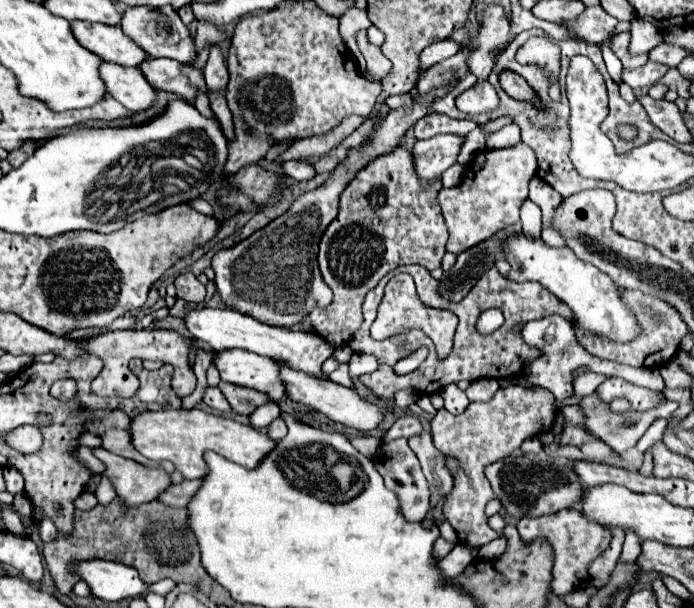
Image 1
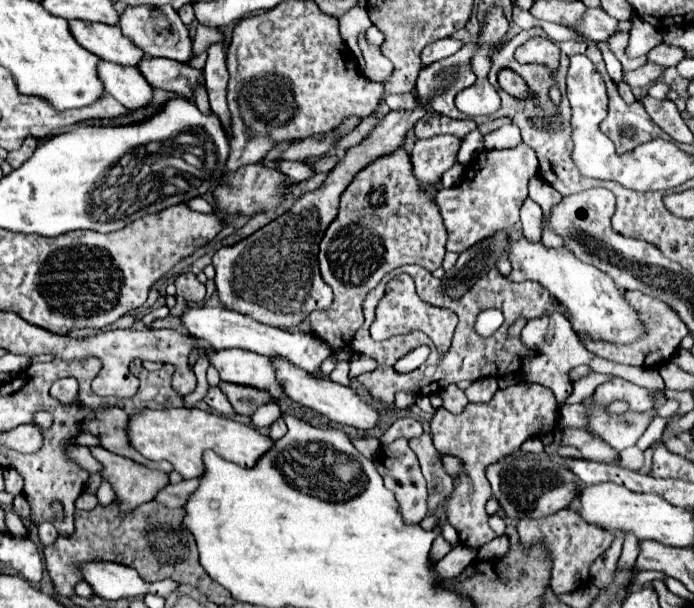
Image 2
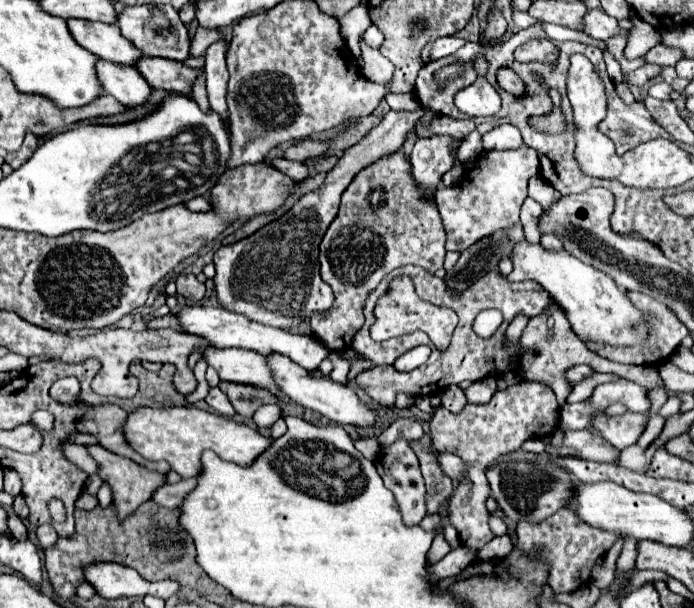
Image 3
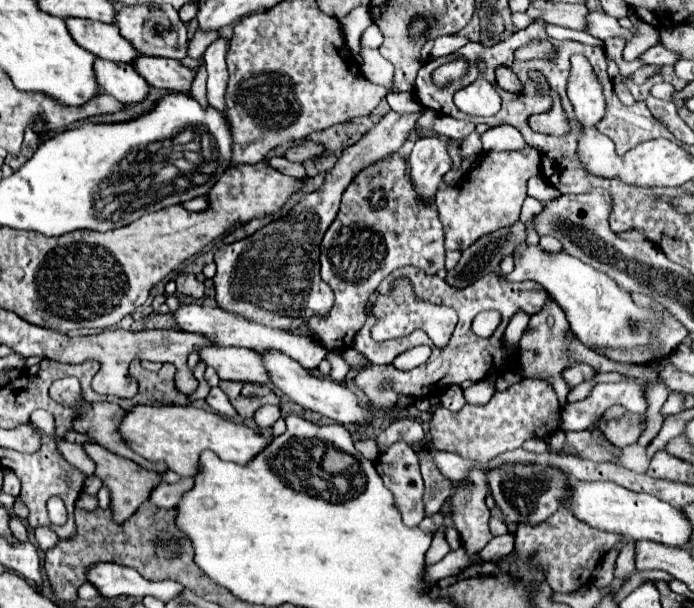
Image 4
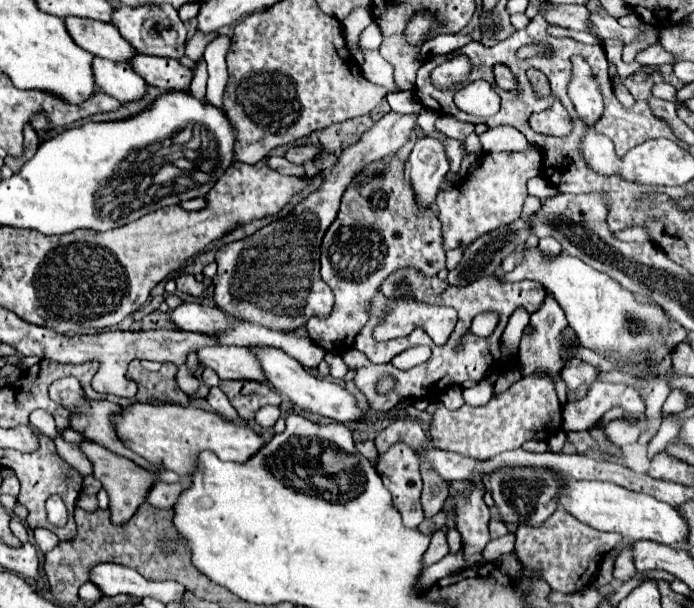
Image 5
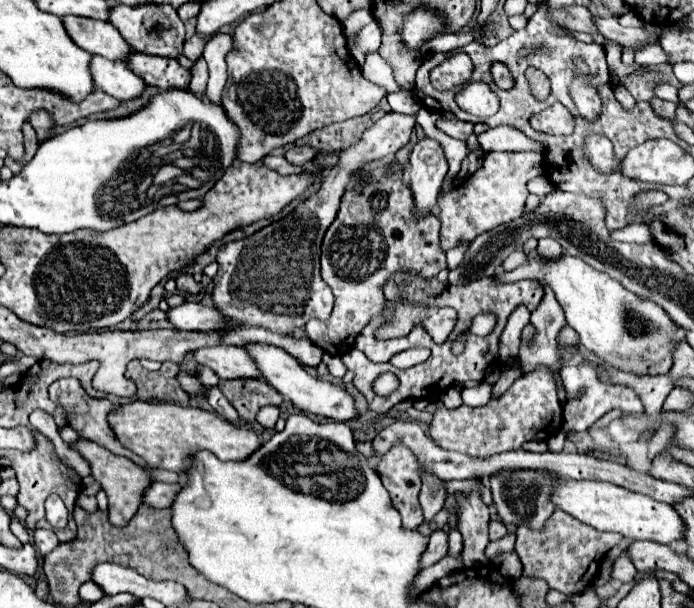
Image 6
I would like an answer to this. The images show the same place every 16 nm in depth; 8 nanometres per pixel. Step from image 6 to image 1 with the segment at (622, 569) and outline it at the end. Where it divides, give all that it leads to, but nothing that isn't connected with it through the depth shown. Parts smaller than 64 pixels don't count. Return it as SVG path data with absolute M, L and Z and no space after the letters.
M628 532L626 534L626 542L624 542L624 550L622 550L622 560L636 560L640 556L640 544L642 540L634 534L634 532Z

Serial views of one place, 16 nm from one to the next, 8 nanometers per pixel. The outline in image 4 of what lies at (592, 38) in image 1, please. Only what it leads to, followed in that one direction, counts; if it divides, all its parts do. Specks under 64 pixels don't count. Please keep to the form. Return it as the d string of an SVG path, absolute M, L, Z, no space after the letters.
M590 10L586 16L586 32L598 40L608 40L612 36L624 36L630 40L634 30L624 30L616 18L604 14L602 10Z

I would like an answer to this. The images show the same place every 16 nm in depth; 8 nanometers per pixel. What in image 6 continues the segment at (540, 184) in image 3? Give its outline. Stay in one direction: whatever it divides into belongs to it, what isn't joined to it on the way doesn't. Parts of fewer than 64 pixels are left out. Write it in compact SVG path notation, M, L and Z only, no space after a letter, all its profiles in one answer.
M543 176L532 179L527 187L530 194L536 194L541 198L544 198L554 190L553 184Z

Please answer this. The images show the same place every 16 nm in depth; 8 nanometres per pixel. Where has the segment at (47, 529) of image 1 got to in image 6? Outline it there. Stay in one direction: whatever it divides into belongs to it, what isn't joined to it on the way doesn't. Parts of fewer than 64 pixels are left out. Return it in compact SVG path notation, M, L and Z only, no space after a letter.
M34 530L34 540L36 540L36 548L42 556L46 556L50 550L54 550L58 546L58 538L52 530Z

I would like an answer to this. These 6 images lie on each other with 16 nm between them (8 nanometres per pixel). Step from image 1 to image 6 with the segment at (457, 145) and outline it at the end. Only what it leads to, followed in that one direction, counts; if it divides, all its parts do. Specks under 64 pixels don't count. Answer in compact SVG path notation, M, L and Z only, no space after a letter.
M422 138L410 154L410 186L418 214L430 212L436 204L442 180L448 174L448 160L438 140Z

